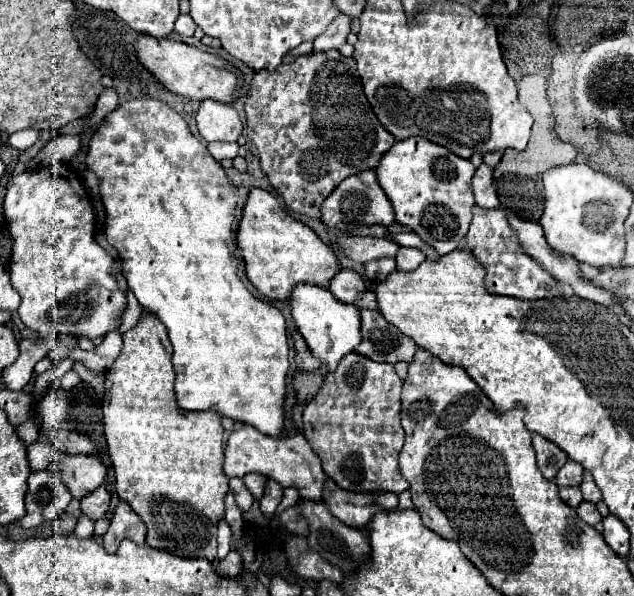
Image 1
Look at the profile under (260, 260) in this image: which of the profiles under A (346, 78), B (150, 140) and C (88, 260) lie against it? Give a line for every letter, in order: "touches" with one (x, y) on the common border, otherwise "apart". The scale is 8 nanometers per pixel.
A: touches (282, 204)
B: touches (235, 241)
C: apart

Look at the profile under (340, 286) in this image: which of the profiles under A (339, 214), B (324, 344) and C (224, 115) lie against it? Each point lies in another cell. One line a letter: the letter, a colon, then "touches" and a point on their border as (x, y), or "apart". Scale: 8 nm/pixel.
A: apart
B: touches (337, 300)
C: apart

